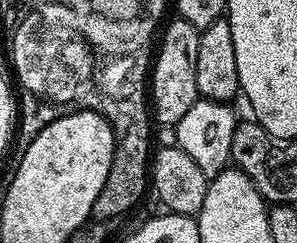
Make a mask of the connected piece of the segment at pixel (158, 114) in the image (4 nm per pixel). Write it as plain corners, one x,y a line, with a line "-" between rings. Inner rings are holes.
179,17
173,18
168,28
163,28
160,39
160,52
155,53
154,62
150,67
150,111
155,122
174,125
186,117
190,105
194,105
198,98
196,90
196,70
198,69
198,45
200,31
194,25

